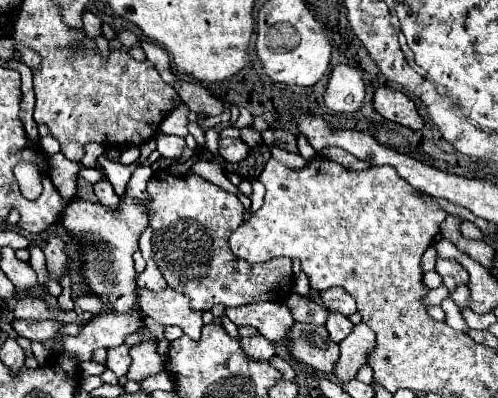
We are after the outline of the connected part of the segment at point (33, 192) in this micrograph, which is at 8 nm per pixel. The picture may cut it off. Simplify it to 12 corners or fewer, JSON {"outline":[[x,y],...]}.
{"outline":[[16,165],[16,179],[26,199],[42,193],[38,167]]}

